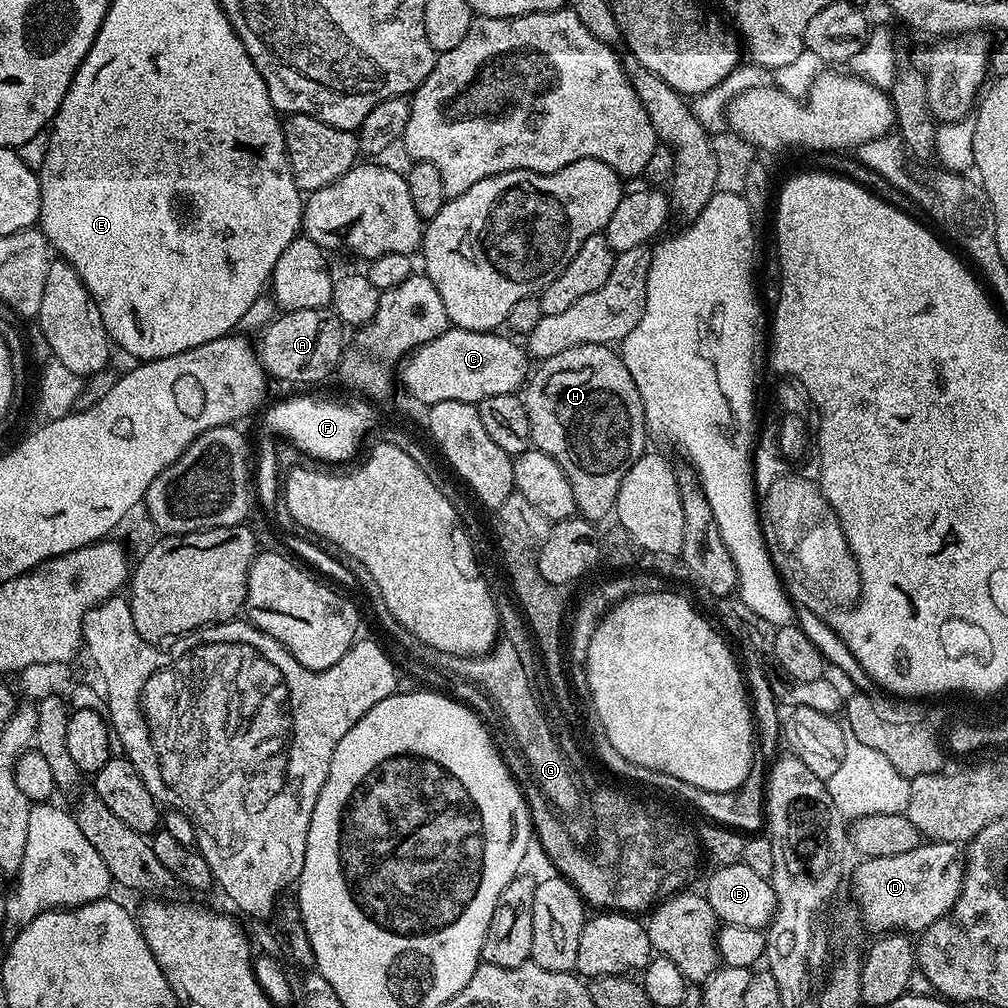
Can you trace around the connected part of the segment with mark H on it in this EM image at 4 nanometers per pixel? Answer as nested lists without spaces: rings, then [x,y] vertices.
[[[579,344],[578,346],[570,346],[570,350],[562,350],[558,354],[554,354],[548,360],[543,361],[539,367],[540,369],[537,372],[535,369],[529,375],[522,388],[522,399],[526,406],[526,414],[530,418],[532,444],[539,452],[550,454],[550,458],[554,458],[554,462],[558,462],[558,466],[562,466],[562,470],[570,482],[570,490],[574,490],[574,502],[576,503],[577,513],[586,520],[600,522],[600,519],[607,512],[609,515],[615,509],[618,490],[622,486],[622,478],[626,478],[630,466],[634,466],[634,462],[638,462],[638,458],[644,455],[646,451],[644,443],[650,440],[648,423],[644,420],[644,407],[642,406],[642,398],[638,394],[638,386],[634,382],[634,378],[630,378],[630,370],[626,370],[624,359],[621,358],[619,351],[607,344]]]

